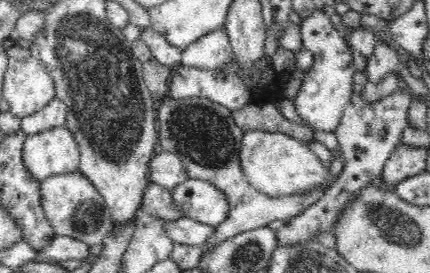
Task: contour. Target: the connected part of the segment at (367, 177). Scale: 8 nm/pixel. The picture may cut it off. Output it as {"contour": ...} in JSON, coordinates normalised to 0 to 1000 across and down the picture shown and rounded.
{"contour":[[[830,260],[823,293],[816,370],[800,399],[800,421],[777,480],[795,557],[800,619],[781,648],[781,663],[760,685],[744,736],[707,766],[698,788],[665,806],[644,853],[644,886],[651,897],[681,901],[721,879],[737,883],[737,861],[753,850],[774,857],[774,832],[798,766],[840,703],[844,685],[881,667],[895,597],[933,527],[935,484],[949,462],[956,374],[956,348],[944,337],[944,322],[921,330],[879,370],[858,377],[840,352],[840,333],[856,300],[856,278],[847,260]]]}

